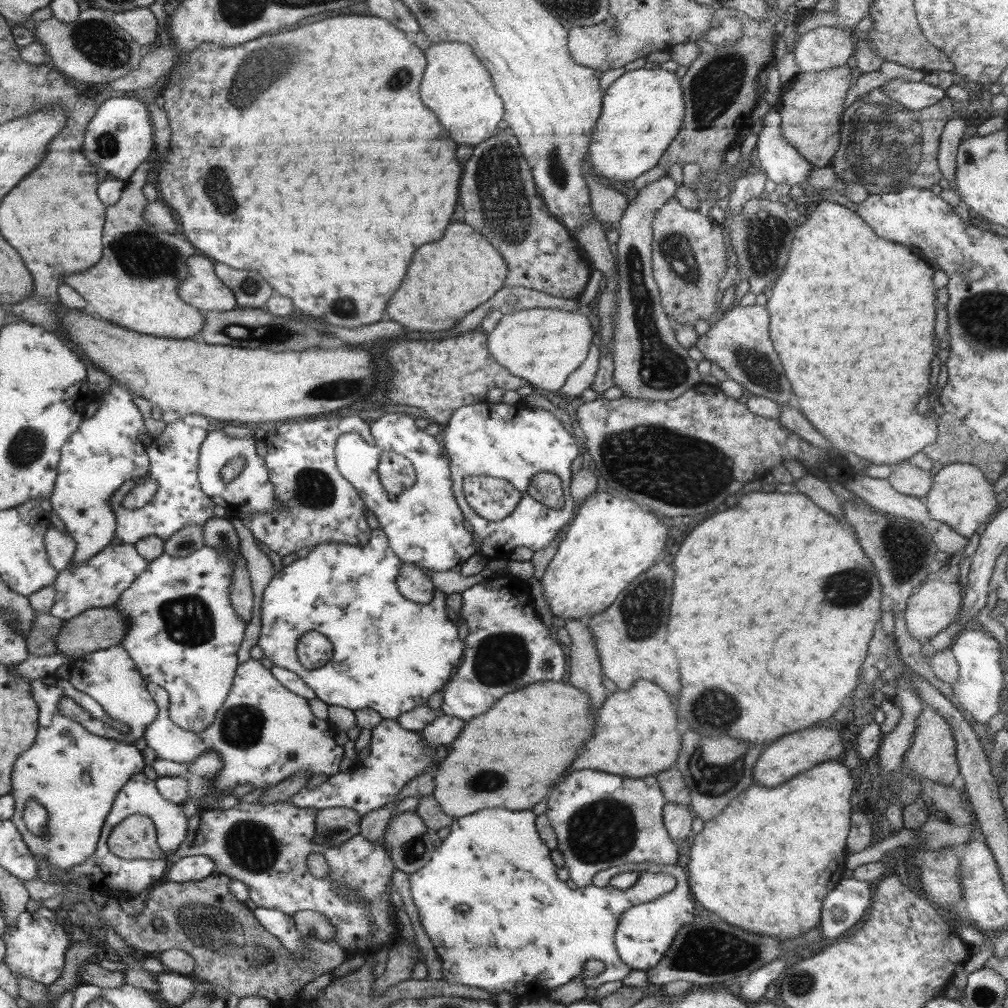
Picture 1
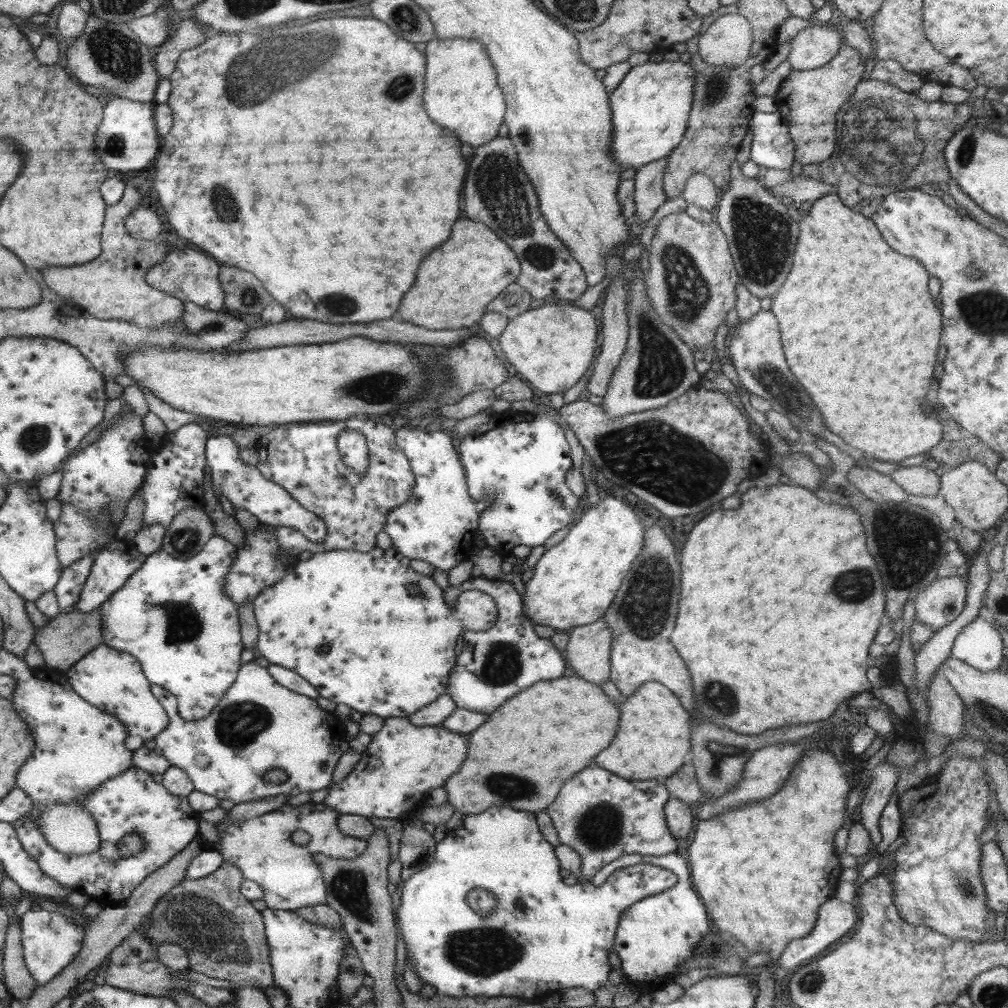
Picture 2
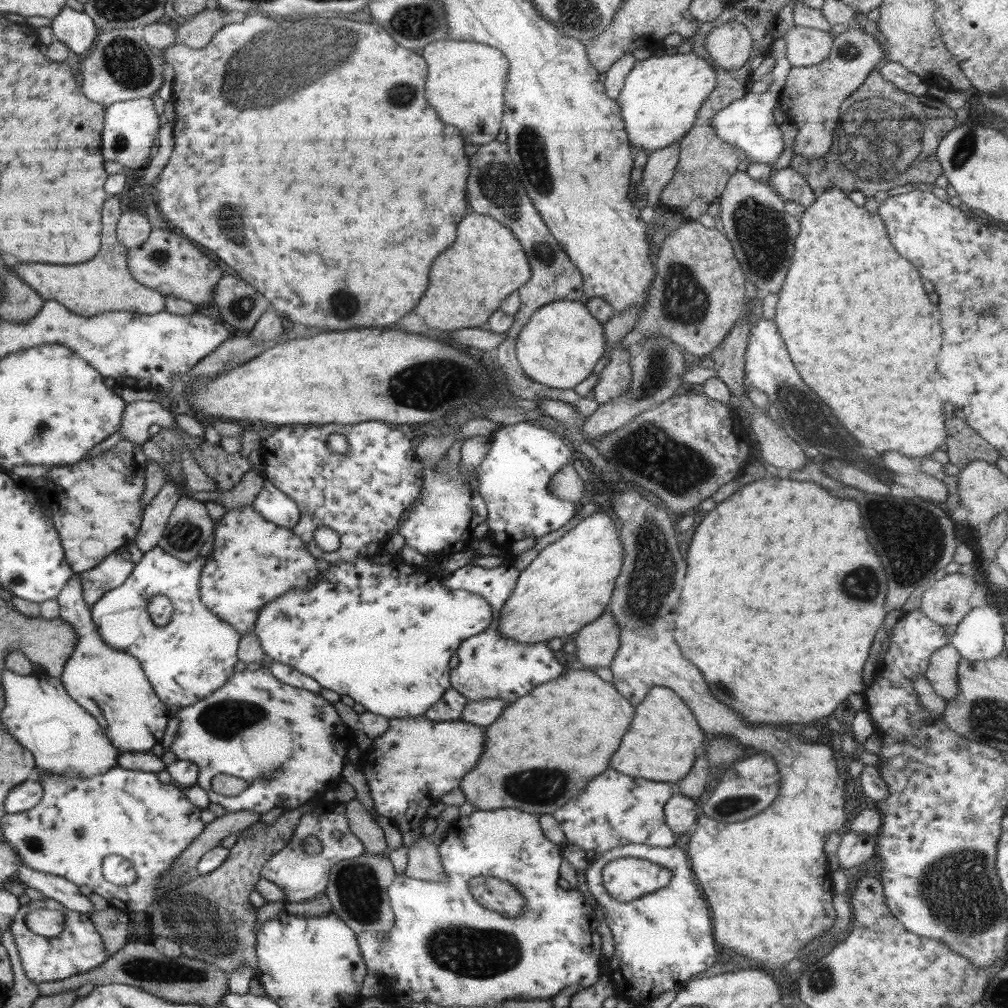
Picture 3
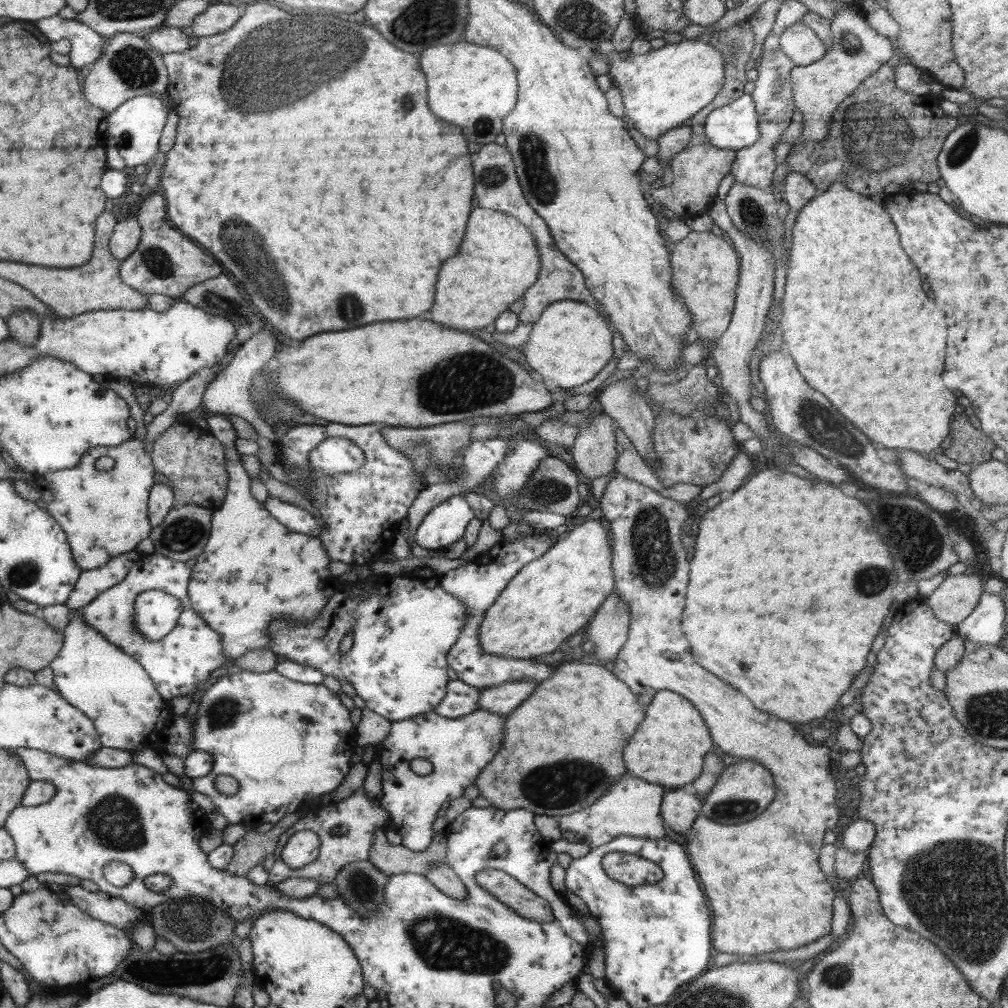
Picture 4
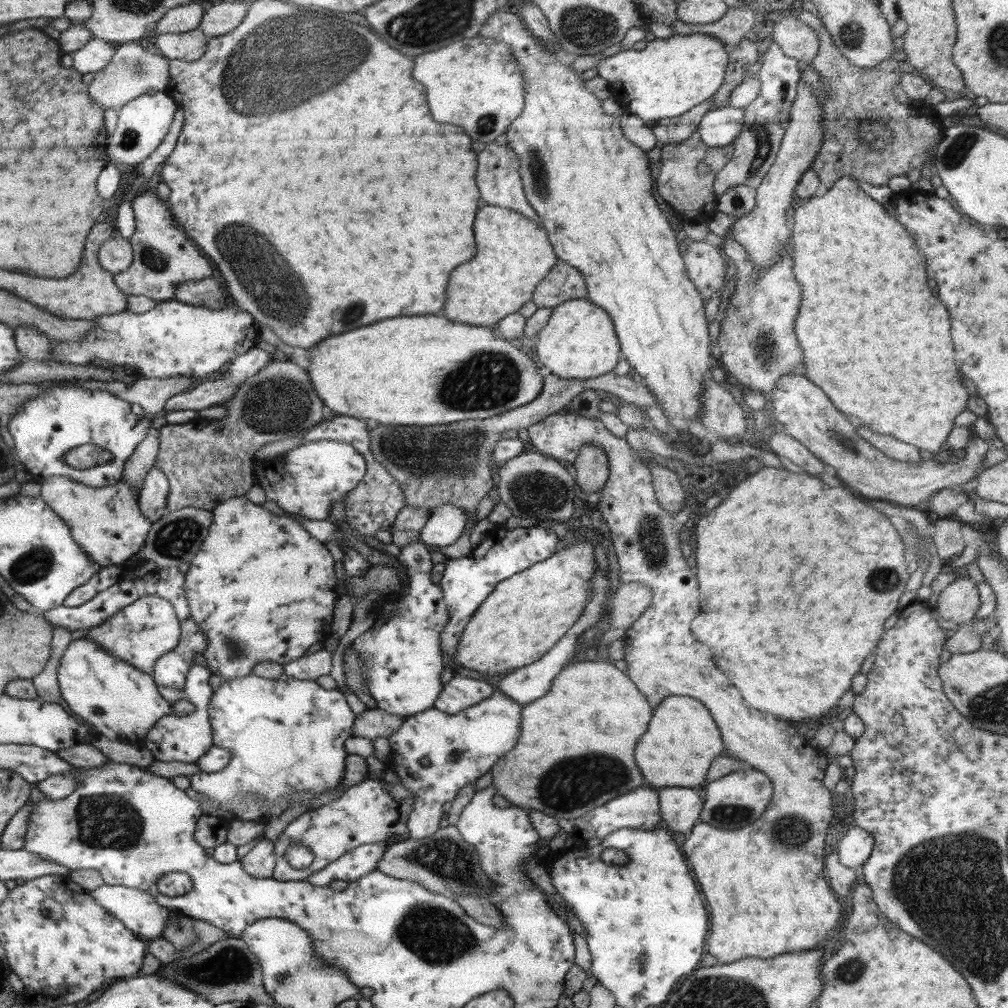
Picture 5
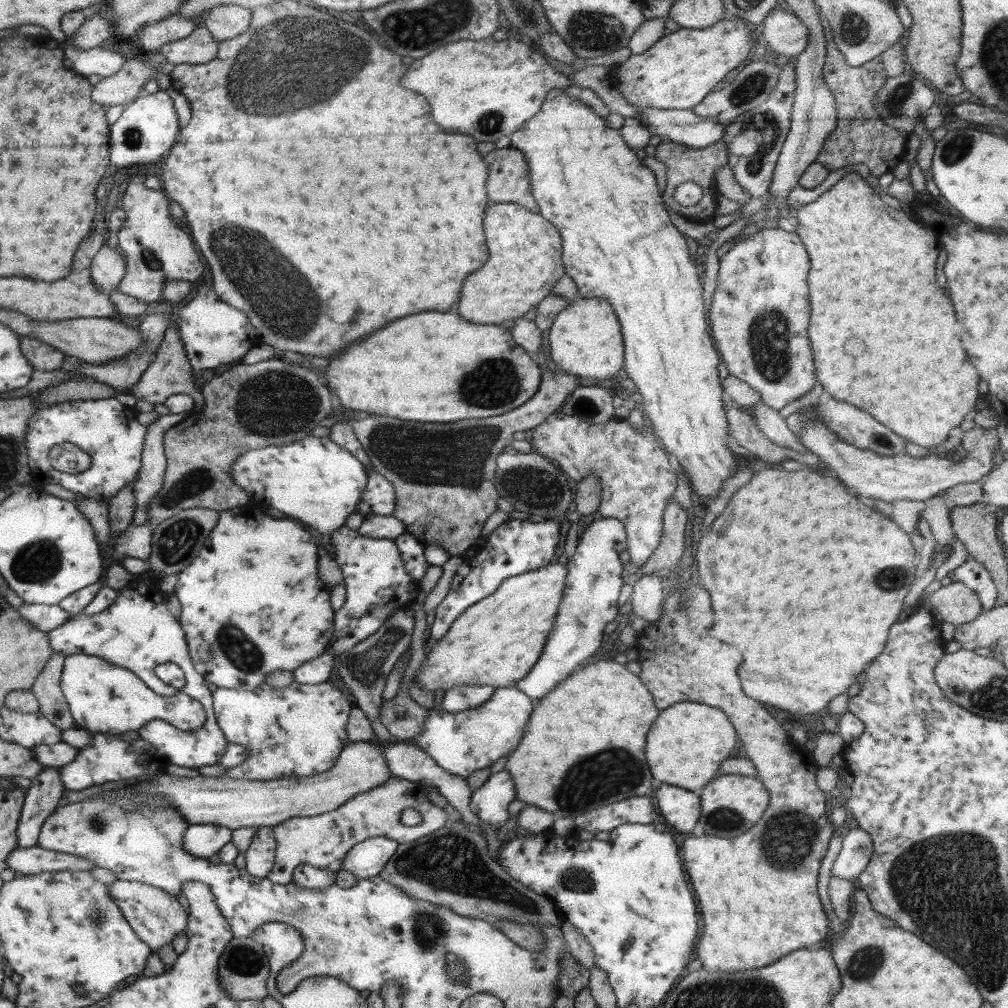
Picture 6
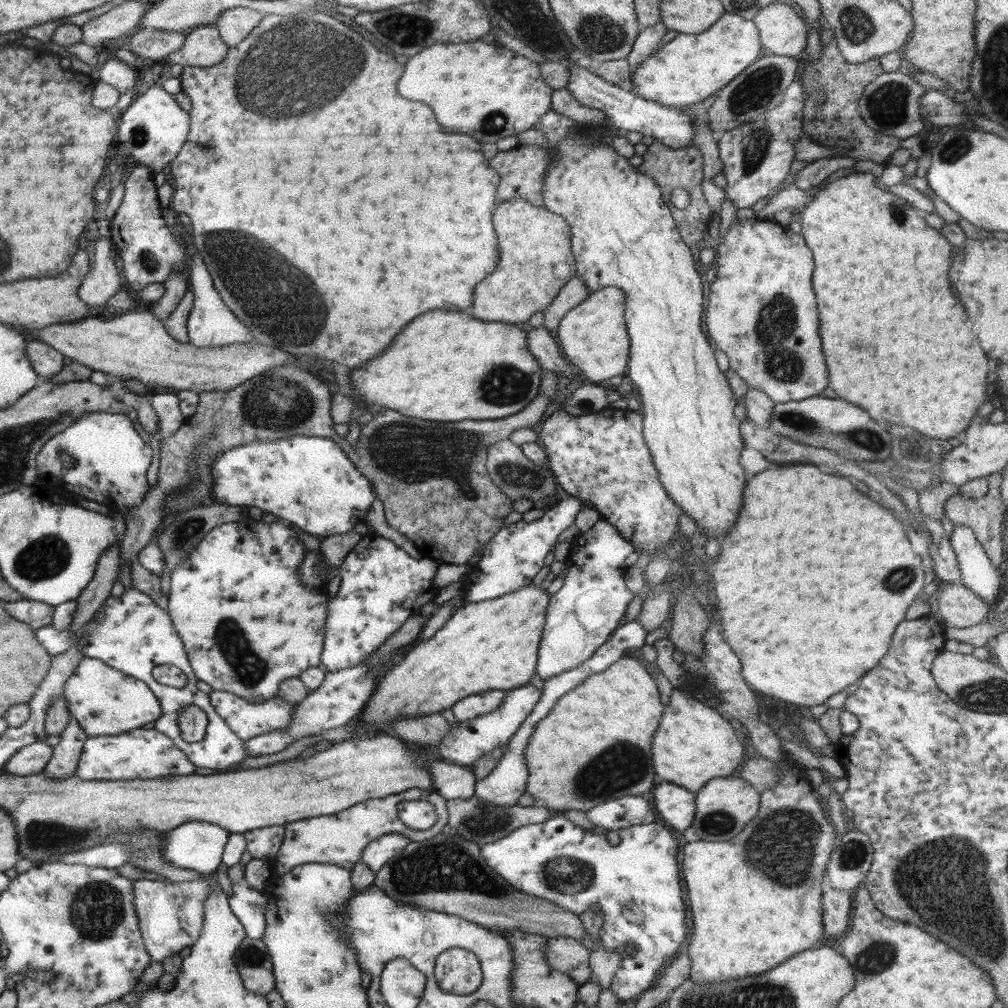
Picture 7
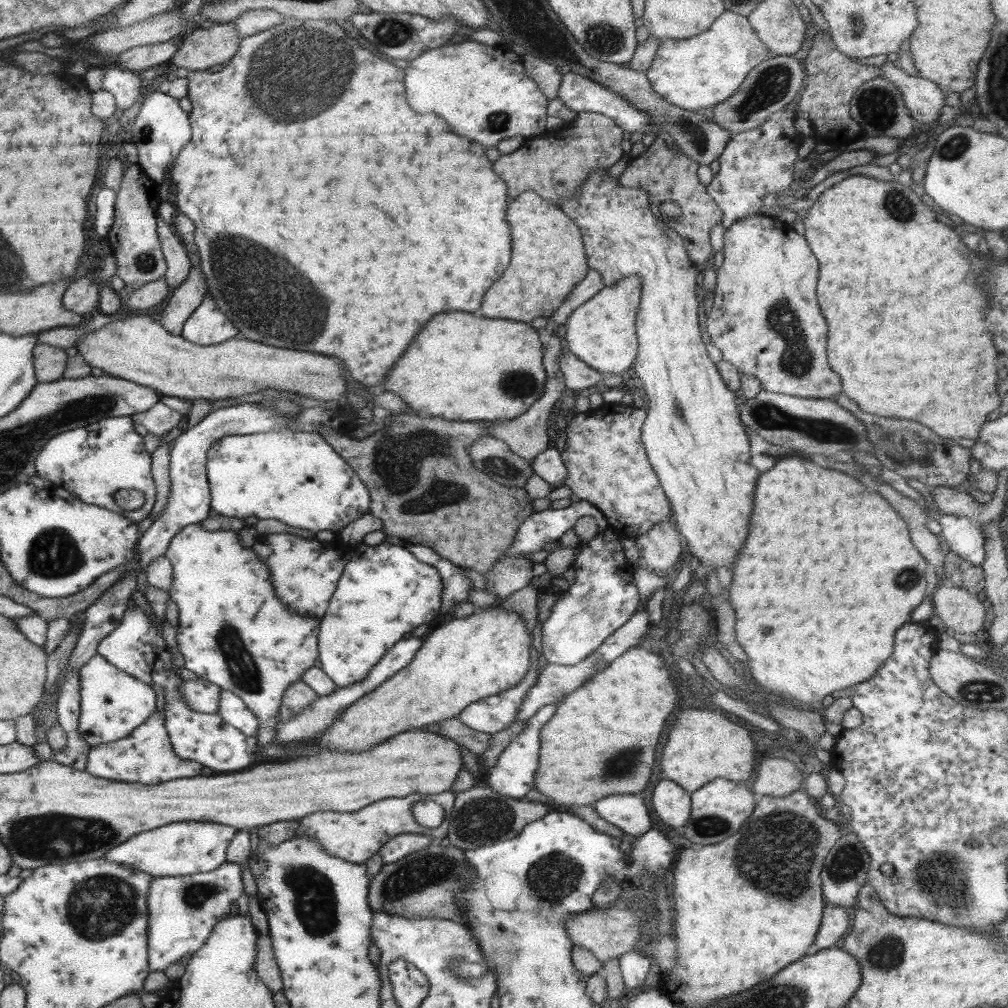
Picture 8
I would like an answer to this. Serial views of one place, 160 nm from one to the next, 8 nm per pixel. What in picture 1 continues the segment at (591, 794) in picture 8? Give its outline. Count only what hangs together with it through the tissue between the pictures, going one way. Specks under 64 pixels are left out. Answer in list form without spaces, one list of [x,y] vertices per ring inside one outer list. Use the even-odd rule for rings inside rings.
[[[536,682],[524,690],[504,694],[496,702],[496,706],[492,706],[492,710],[472,718],[464,726],[464,730],[459,732],[460,738],[456,738],[456,742],[451,742],[448,746],[452,750],[449,749],[434,772],[432,796],[438,801],[441,809],[455,819],[492,806],[502,806],[513,811],[531,810],[546,798],[558,778],[576,760],[580,748],[592,736],[592,726],[594,716],[590,710],[588,694],[568,683]]]

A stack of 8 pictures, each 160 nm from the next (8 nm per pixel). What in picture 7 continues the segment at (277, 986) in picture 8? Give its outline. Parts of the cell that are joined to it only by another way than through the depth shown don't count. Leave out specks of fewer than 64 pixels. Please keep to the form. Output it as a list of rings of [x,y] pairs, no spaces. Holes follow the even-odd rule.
[[[246,937],[233,959],[246,990],[266,996],[275,989],[272,961],[262,939]]]

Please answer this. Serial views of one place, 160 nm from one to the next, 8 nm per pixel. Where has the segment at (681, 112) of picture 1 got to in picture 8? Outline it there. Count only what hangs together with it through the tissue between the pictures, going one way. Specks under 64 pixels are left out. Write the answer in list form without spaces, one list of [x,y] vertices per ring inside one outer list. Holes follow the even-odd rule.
[[[725,10],[708,30],[697,36],[662,41],[645,73],[660,98],[684,110],[702,112],[732,97],[744,79],[754,72],[754,67],[769,54],[770,50],[758,39],[749,18]]]

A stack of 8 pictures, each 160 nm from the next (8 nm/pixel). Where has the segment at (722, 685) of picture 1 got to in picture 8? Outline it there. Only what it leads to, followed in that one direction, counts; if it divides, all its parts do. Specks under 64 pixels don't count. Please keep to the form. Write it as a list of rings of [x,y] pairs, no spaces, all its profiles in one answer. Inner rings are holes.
[[[795,453],[786,457],[778,458],[774,468],[764,472],[758,480],[756,498],[754,498],[754,512],[750,518],[750,534],[744,550],[736,558],[734,566],[734,580],[730,590],[730,604],[736,612],[736,638],[744,652],[748,654],[748,662],[745,663],[751,670],[751,675],[756,682],[768,690],[776,690],[780,694],[793,701],[798,700],[799,705],[822,712],[824,709],[822,700],[838,690],[854,688],[858,683],[872,678],[876,670],[882,666],[892,650],[894,650],[894,630],[898,630],[902,624],[911,622],[914,608],[926,597],[928,589],[926,578],[925,558],[918,554],[918,550],[912,546],[906,522],[888,506],[888,502],[876,494],[868,492],[866,486],[862,486],[852,476],[838,472],[838,470],[826,470],[816,466],[816,463],[803,458]]]

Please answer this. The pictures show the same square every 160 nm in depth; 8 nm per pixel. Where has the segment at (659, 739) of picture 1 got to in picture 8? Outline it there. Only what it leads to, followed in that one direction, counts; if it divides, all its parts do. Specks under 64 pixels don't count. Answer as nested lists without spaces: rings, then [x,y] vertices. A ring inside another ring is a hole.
[[[686,707],[668,734],[668,742],[660,758],[660,768],[666,778],[688,790],[688,793],[695,792],[715,778],[744,784],[754,775],[752,772],[758,764],[754,747],[748,730],[730,722],[722,712]]]

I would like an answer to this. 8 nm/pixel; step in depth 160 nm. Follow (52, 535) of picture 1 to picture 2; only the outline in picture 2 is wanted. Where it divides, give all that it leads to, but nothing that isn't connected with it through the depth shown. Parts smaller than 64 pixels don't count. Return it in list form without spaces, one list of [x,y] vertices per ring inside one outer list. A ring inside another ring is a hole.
[[[61,502],[60,518],[53,522],[58,562],[67,567],[82,557],[98,553],[115,539],[115,532],[104,532],[100,522],[92,522],[79,508]]]

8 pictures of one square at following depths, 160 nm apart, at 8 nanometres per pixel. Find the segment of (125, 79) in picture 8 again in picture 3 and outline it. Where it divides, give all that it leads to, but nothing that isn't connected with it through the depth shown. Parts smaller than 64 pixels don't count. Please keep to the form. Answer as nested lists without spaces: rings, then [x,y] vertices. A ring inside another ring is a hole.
[[[67,5],[52,19],[51,28],[59,42],[82,57],[88,55],[98,32],[90,16]]]

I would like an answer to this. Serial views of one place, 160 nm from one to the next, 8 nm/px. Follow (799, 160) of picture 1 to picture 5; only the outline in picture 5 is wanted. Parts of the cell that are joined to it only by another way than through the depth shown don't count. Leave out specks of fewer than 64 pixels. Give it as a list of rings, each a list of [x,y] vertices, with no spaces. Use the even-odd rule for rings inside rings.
[[[722,107],[706,113],[697,126],[702,142],[710,147],[732,146],[732,141],[745,127],[744,109]]]

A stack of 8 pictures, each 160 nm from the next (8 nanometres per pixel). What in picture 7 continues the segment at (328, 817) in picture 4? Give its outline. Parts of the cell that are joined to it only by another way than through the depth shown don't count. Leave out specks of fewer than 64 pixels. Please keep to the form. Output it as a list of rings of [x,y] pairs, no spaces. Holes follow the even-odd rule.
[[[414,788],[398,794],[390,794],[384,798],[369,798],[336,814],[316,815],[312,818],[303,818],[288,823],[285,825],[285,835],[281,847],[270,861],[274,878],[280,878],[292,870],[292,867],[298,867],[307,862],[332,863],[350,871],[361,860],[364,847],[382,835],[404,835],[412,842],[430,840],[433,836],[442,833],[442,828],[448,822],[446,801],[443,796],[432,789]],[[409,800],[426,801],[434,806],[437,821],[432,828],[414,830],[401,822],[397,806],[399,802]]]

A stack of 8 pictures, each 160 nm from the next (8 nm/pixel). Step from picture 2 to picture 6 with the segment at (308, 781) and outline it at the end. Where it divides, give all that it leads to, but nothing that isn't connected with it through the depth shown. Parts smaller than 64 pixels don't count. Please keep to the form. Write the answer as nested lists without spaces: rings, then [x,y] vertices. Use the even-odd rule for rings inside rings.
[[[294,681],[286,688],[274,688],[263,682],[252,691],[217,688],[212,694],[213,711],[227,741],[244,745],[249,750],[249,755],[242,764],[230,768],[220,777],[265,781],[312,776],[334,766],[344,748],[344,740],[348,739],[345,726],[348,724],[350,701],[338,687],[328,681],[318,684],[300,684]]]

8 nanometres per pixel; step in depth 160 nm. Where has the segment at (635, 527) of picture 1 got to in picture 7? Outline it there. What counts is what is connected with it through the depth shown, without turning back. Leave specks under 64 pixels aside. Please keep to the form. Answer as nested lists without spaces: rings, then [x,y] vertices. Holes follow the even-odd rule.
[[[548,581],[544,584],[534,586],[533,584],[526,585],[516,592],[505,594],[504,596],[498,596],[490,600],[481,600],[474,603],[466,603],[462,608],[458,609],[450,619],[440,628],[434,636],[429,640],[422,641],[421,643],[415,642],[413,646],[406,650],[404,656],[399,659],[398,662],[392,664],[384,674],[379,676],[377,680],[377,687],[369,698],[369,701],[365,704],[361,714],[355,718],[355,726],[372,726],[372,728],[388,729],[391,722],[395,718],[402,718],[403,716],[423,716],[424,714],[440,713],[446,708],[451,708],[453,704],[456,704],[461,698],[466,698],[472,694],[478,694],[486,690],[500,690],[508,691],[526,683],[530,683],[530,678],[534,676],[537,667],[538,650],[540,647],[540,639],[543,633],[546,609],[550,600],[551,594],[548,593],[547,588]]]

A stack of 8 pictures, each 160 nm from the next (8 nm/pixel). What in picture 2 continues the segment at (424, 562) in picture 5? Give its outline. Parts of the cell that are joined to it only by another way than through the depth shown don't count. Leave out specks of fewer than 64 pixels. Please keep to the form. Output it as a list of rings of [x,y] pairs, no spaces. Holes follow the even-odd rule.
[[[376,546],[368,553],[352,550],[332,550],[314,554],[312,558],[304,560],[304,562],[298,560],[295,565],[290,567],[285,579],[276,582],[276,585],[266,587],[251,602],[259,628],[255,651],[259,656],[266,658],[271,664],[293,670],[296,674],[305,678],[312,686],[316,687],[319,696],[328,698],[330,702],[345,704],[363,714],[377,714],[382,718],[406,718],[412,716],[412,714],[428,706],[428,704],[434,702],[440,695],[446,692],[448,676],[450,676],[450,672],[454,668],[457,659],[454,652],[456,642],[463,639],[469,631],[486,631],[490,629],[498,618],[496,603],[492,596],[486,594],[486,592],[476,589],[461,592],[460,596],[456,599],[455,605],[451,607],[444,600],[443,589],[437,586],[433,579],[418,573],[410,566],[410,559],[398,553],[394,547],[391,547],[389,550],[381,550]],[[408,585],[416,585],[421,590],[421,593],[418,596],[410,596],[408,594],[409,590],[406,588]],[[360,630],[362,630],[362,636],[360,636]],[[322,647],[328,647],[326,654],[320,654]]]

